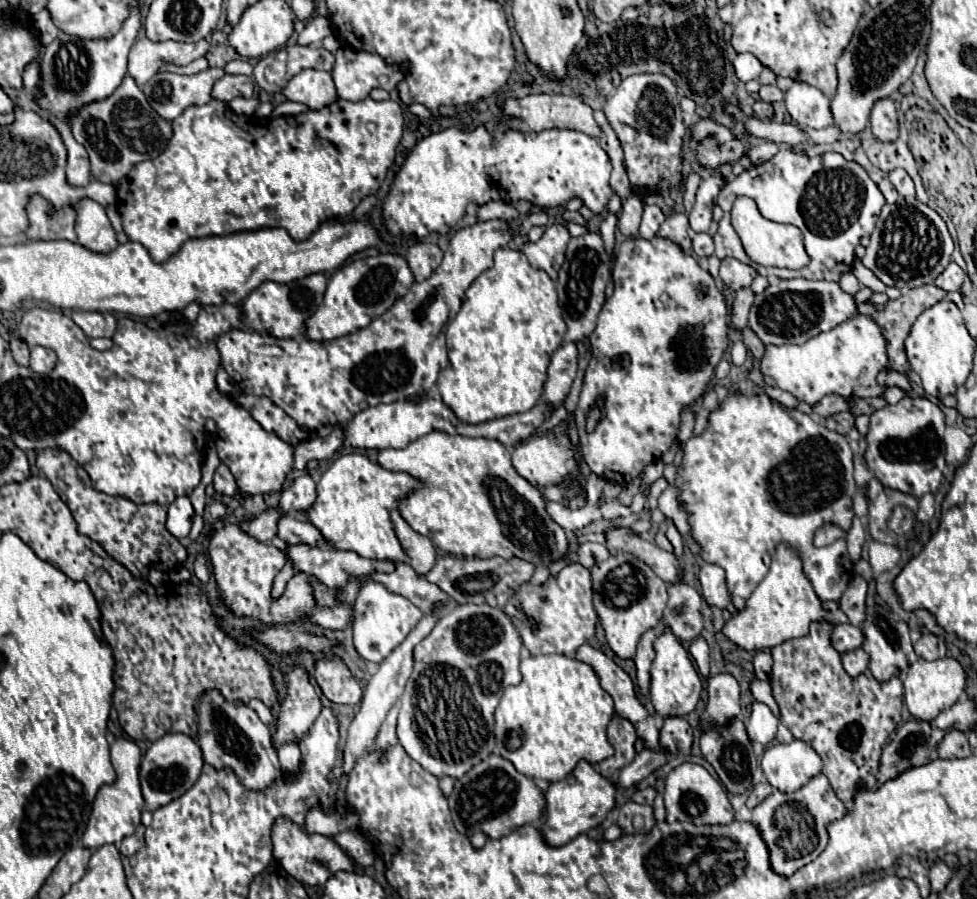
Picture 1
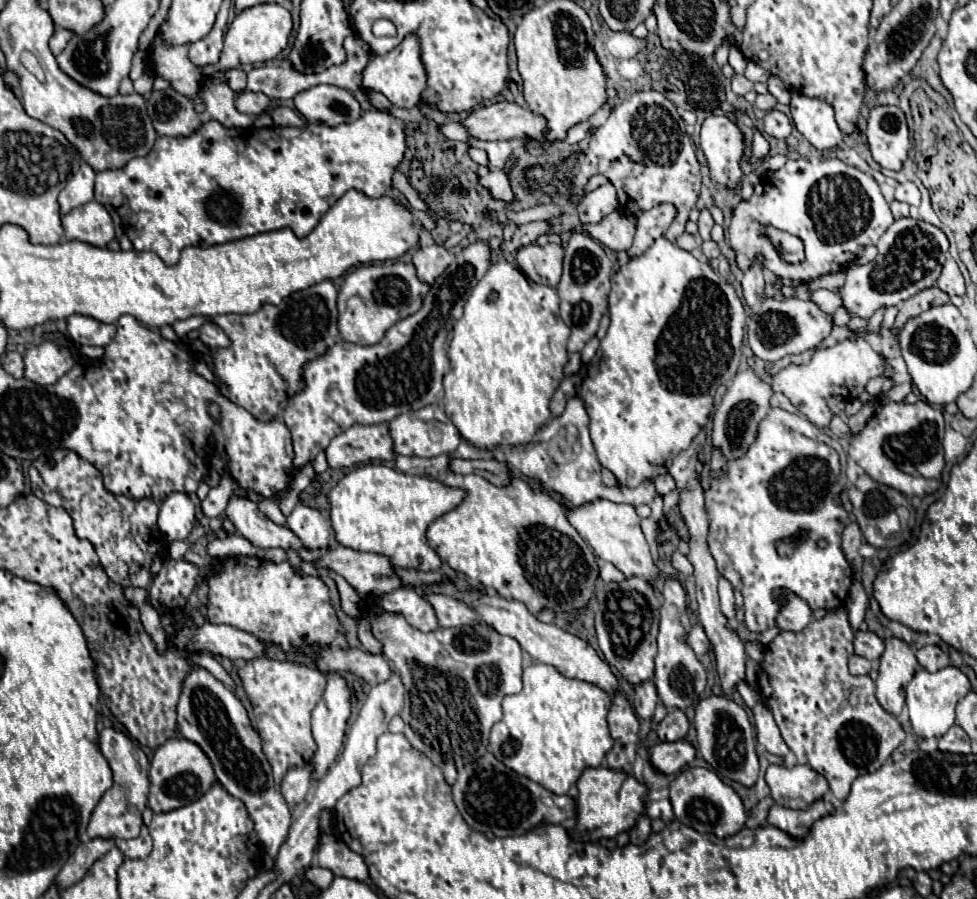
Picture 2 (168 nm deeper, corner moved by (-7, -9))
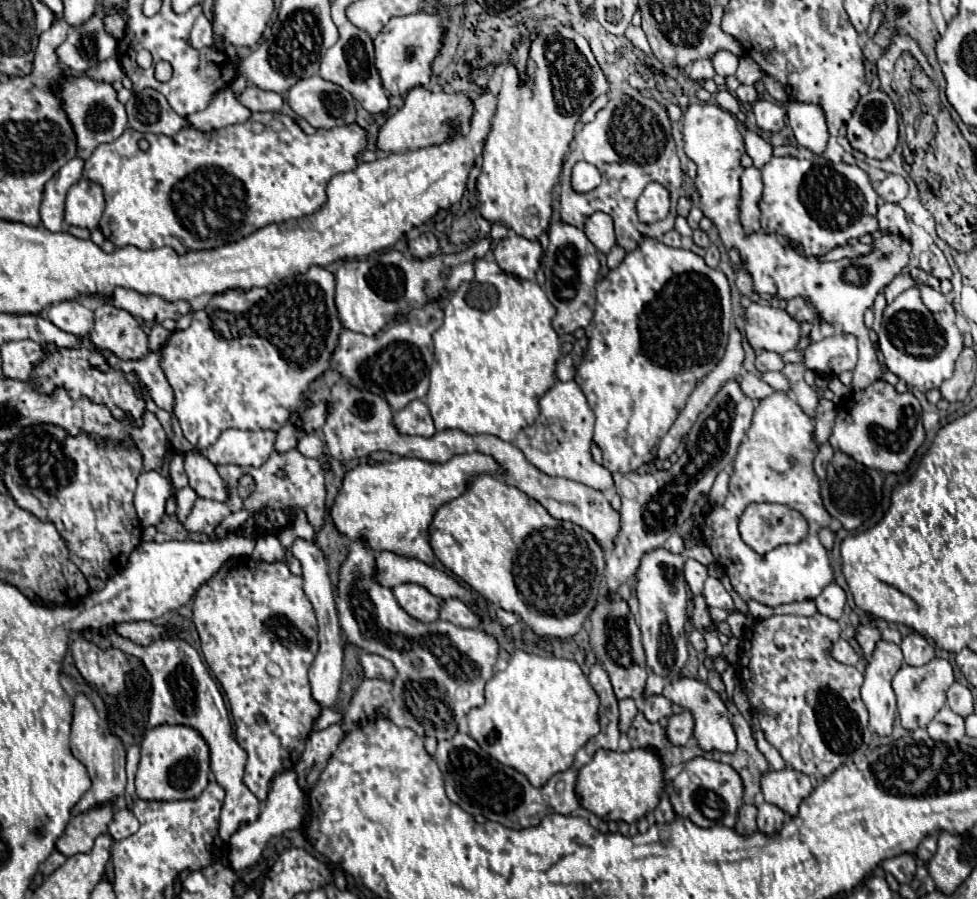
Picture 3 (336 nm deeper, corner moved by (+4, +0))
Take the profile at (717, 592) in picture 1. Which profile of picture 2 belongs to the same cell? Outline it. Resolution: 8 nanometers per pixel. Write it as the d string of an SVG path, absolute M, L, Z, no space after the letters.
M720 578L718 582L718 594L720 594L720 608L726 618L734 618L734 588L726 578Z

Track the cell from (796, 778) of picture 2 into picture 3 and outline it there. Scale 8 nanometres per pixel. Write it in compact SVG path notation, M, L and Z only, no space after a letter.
M793 769L767 771L761 777L761 789L767 803L777 805L781 811L785 811L791 817L797 815L801 799L805 799L813 791L809 777Z

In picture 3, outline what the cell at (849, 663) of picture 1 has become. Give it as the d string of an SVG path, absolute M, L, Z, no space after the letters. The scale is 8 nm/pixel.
M839 639L839 641L833 645L831 655L833 655L839 663L845 663L845 665L857 665L857 661L859 661L857 651L851 647L851 643L849 643L847 639Z

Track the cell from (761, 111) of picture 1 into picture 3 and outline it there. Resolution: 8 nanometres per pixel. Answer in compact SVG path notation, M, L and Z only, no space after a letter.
M757 99L753 103L753 113L755 113L759 129L769 133L779 133L785 127L787 103L771 103L771 101Z

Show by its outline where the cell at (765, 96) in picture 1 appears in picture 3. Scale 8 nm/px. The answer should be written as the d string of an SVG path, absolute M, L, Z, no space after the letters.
M739 85L735 95L741 103L755 103L757 101L757 91L755 91L755 87L749 87L749 85Z

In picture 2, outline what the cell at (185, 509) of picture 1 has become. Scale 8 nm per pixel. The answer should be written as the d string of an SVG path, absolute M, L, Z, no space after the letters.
M174 492L162 500L158 526L168 540L186 540L194 528L194 504L186 494Z

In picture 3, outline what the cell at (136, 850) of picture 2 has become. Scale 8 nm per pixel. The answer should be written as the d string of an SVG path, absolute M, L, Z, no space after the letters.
M119 805L119 809L113 815L113 821L109 823L109 835L115 841L119 841L119 839L133 835L137 831L137 827L139 827L139 821L135 819L135 815L125 805Z

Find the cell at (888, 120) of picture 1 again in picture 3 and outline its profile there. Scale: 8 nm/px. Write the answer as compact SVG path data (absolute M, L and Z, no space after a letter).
M871 89L867 95L863 95L847 121L847 139L853 149L865 153L873 159L885 159L895 151L897 145L897 111L893 101L883 89Z

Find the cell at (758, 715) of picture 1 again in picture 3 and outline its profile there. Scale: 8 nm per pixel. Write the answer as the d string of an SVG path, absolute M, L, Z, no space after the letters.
M761 729L755 731L755 739L757 739L757 747L761 747L761 753L767 757L771 769L779 771L779 769L785 769L785 767L787 767L787 763L785 763L785 761L781 759L781 755L779 755L779 751L777 751L771 743L765 743L765 737L761 735Z

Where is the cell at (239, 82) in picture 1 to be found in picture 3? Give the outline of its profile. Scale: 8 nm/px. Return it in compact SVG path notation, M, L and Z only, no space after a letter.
M247 87L239 99L251 113L275 113L283 107L281 95L271 91L257 91L257 87Z

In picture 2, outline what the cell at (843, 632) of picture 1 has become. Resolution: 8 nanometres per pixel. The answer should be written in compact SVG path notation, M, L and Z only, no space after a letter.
M858 632L854 638L854 654L864 656L868 660L878 660L884 652L884 640L874 632Z

